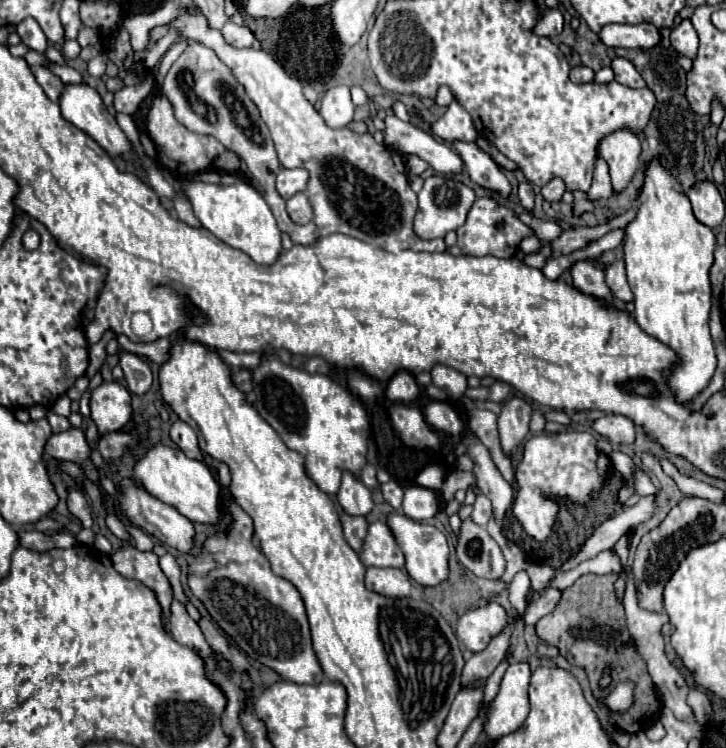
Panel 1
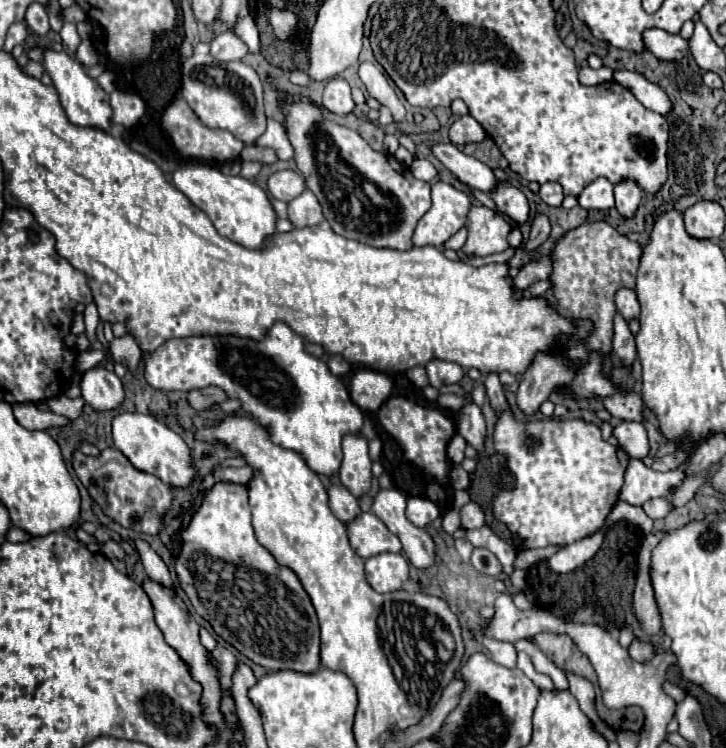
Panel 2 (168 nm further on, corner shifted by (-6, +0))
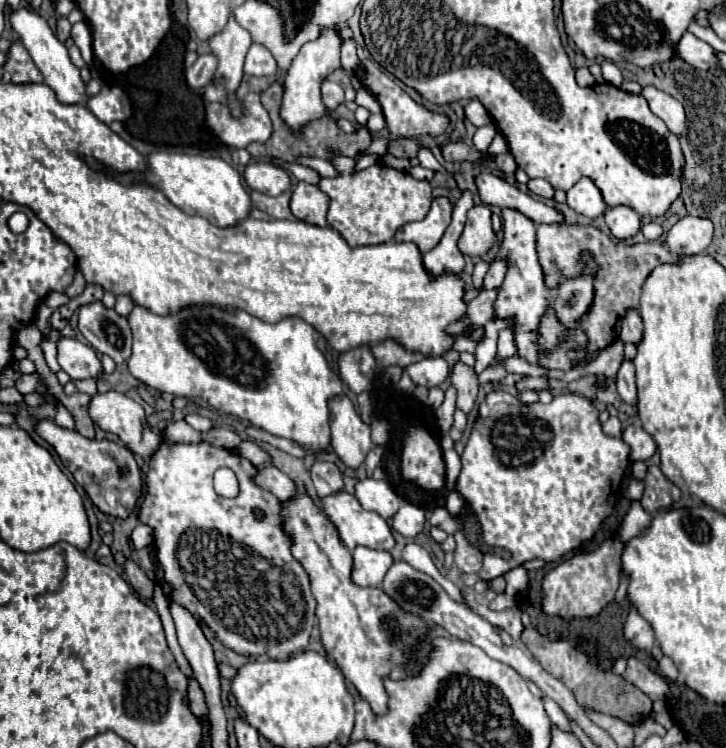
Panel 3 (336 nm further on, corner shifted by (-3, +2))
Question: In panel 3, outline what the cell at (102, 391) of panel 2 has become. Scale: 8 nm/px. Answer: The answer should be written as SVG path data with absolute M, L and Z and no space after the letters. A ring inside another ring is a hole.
M62 336L62 340L58 342L58 362L72 380L100 380L104 374L98 354L90 346L74 338Z

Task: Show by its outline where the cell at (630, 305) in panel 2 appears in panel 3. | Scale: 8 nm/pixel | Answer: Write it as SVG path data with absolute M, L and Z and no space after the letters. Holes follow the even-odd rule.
M628 308L626 316L622 320L624 322L622 322L622 330L620 330L620 340L638 344L640 338L642 338L642 318L640 318L638 310Z

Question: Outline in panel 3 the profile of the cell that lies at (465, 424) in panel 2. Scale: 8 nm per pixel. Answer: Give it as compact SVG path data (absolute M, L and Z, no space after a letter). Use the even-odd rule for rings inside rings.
M458 362L452 368L452 384L458 390L458 398L456 398L456 408L460 408L462 412L470 414L476 402L476 394L478 394L478 380L472 368L468 368L466 364Z

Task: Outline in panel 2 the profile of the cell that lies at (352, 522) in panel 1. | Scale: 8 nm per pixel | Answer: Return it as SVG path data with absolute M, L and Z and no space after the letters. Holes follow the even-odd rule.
M331 484L327 488L329 494L329 508L331 512L343 522L351 522L355 516L361 514L361 508L357 504L357 498L343 486L343 484Z

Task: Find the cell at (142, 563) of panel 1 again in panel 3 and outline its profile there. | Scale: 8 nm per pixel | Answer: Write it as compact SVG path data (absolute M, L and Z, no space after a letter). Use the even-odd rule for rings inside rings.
M190 676L188 680L188 700L190 700L190 710L198 720L208 716L208 704L206 704L204 692L200 690L200 684L196 682L194 676Z

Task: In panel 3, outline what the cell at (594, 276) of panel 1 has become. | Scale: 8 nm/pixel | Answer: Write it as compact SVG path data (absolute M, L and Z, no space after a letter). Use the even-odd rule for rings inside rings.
M628 358L622 360L614 382L616 382L618 394L622 396L622 400L628 404L636 404L636 372L634 372L632 360L628 360Z

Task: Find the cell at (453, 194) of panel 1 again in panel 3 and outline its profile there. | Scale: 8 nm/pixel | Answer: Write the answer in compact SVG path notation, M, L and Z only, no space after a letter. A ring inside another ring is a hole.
M438 196L432 200L432 206L430 206L426 218L420 222L410 222L408 226L402 226L396 232L396 240L414 242L420 248L420 252L432 250L432 246L436 246L436 242L440 242L450 220L452 220L452 204L446 196Z

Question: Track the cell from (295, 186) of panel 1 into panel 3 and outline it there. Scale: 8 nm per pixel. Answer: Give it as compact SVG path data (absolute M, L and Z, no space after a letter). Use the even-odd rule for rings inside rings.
M250 162L246 166L244 178L252 190L258 190L268 196L280 196L290 190L290 174L270 162Z

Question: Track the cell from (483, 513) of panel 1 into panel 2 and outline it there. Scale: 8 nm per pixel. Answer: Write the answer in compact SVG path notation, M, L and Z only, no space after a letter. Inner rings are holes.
M475 502L465 504L465 506L459 510L459 518L461 518L461 528L465 528L465 530L481 528L481 526L485 524L485 516L483 516L483 512L481 512L481 506L475 504Z

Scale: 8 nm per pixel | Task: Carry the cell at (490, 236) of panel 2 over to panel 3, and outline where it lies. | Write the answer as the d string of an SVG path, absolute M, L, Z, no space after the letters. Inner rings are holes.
M478 204L468 210L466 228L458 240L458 248L464 256L472 256L472 258L482 256L492 246L498 244L498 238L490 224L490 216L492 216L492 210L486 204Z

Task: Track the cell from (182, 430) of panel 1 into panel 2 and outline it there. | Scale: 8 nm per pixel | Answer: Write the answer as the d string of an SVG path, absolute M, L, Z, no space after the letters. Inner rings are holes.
M243 466L243 468L215 468L215 480L229 480L229 482L237 482L237 484L247 484L253 478L253 468L251 466Z

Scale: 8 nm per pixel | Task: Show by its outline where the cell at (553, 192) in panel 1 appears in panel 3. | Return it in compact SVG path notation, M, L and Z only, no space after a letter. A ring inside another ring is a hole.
M536 178L536 180L530 180L528 182L528 188L532 194L536 196L542 196L542 198L554 198L554 188L548 180L542 180L542 178Z

